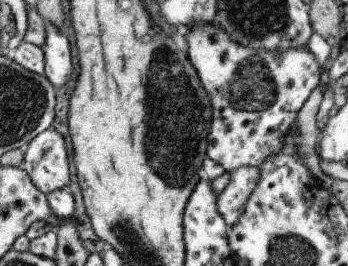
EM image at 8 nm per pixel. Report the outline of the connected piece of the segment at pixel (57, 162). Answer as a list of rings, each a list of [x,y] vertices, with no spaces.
[[[52,126],[31,140],[24,149],[21,167],[45,195],[70,184],[68,152],[64,137]]]

